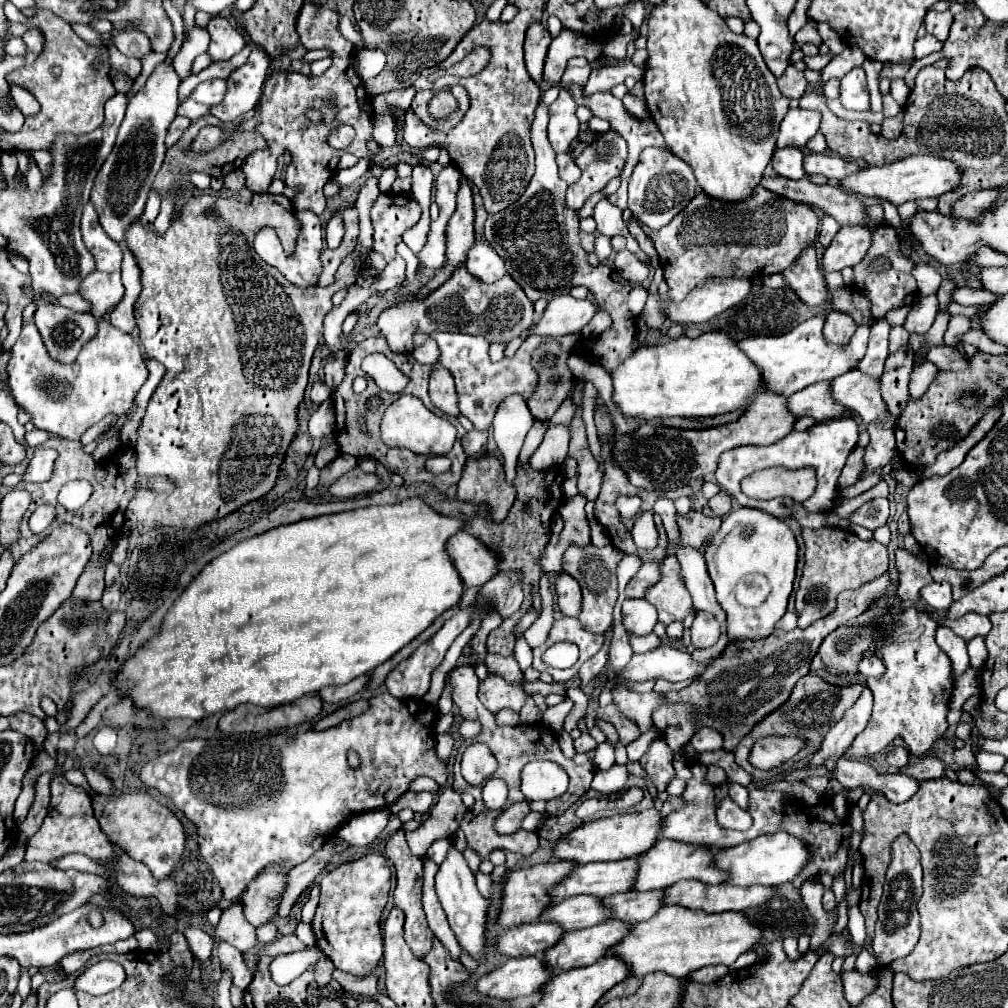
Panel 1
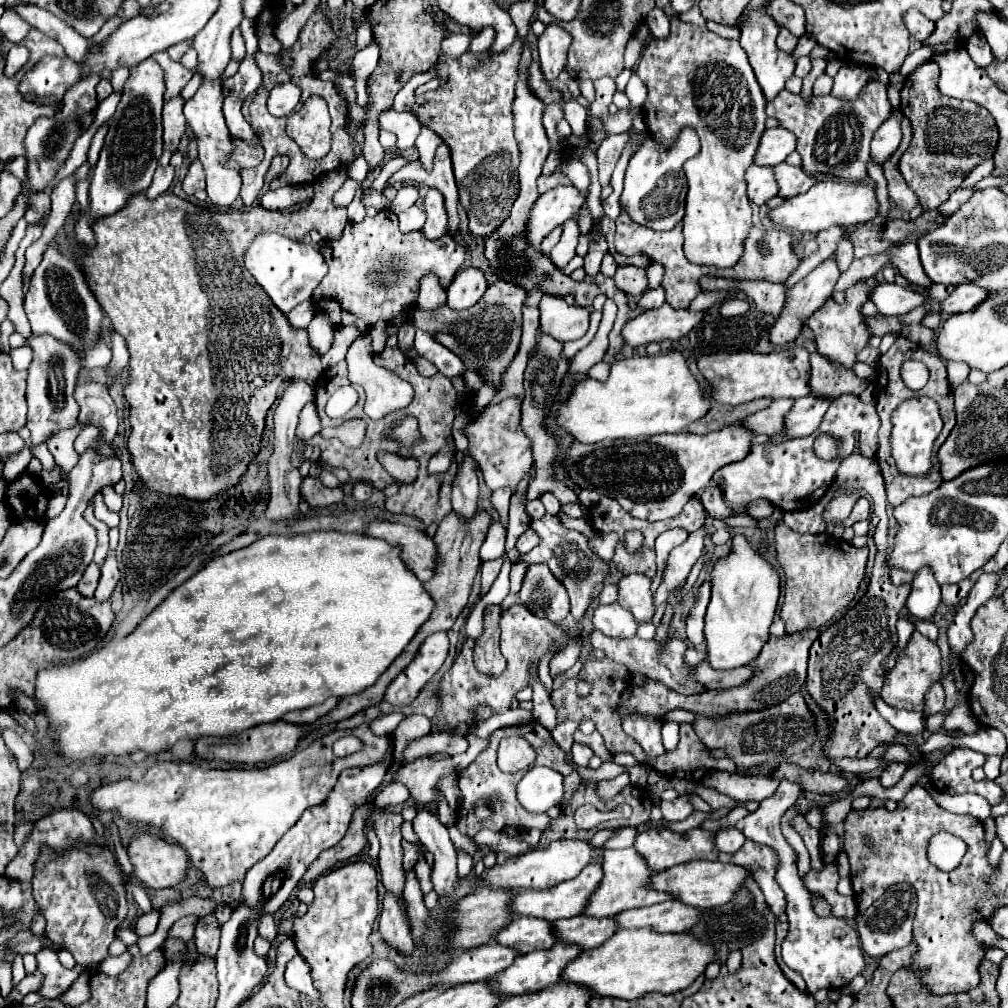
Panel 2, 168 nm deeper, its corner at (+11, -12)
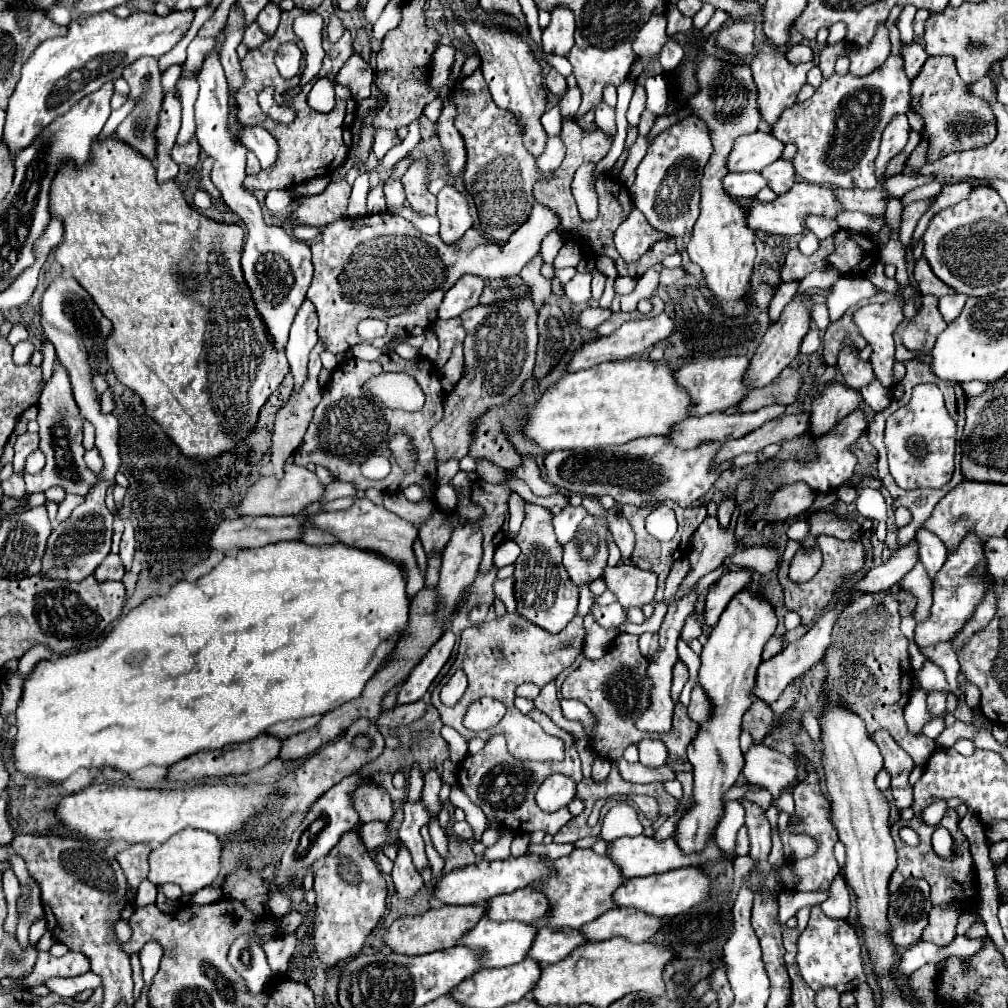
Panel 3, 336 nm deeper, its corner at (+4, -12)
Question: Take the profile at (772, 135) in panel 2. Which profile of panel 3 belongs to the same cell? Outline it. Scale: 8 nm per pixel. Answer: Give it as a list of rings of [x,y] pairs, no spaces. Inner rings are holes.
[[[755,132],[735,138],[735,146],[727,158],[729,172],[761,172],[767,164],[781,158],[783,142],[771,134]]]

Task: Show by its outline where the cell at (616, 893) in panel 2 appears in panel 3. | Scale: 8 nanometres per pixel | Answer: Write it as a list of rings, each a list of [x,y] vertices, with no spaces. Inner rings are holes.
[[[575,848],[569,856],[549,860],[547,866],[551,874],[547,878],[541,878],[539,882],[531,882],[531,888],[543,892],[551,902],[549,906],[551,914],[541,918],[539,922],[533,922],[537,930],[543,926],[553,928],[553,930],[581,928],[583,924],[599,918],[603,912],[615,908],[611,894],[617,890],[617,886],[623,880],[621,880],[619,868],[607,856],[595,854],[591,848],[583,848],[583,850]]]

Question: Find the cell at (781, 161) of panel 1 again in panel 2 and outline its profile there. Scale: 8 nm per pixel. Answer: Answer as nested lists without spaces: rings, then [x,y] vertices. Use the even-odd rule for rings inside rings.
[[[752,166],[746,172],[746,184],[748,184],[748,198],[758,206],[764,206],[768,200],[778,196],[776,178],[770,166]]]

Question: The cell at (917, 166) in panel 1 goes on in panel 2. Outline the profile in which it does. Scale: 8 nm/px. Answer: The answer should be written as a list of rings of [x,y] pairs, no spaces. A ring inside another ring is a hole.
[[[822,180],[812,186],[808,192],[788,198],[782,206],[770,210],[770,218],[774,224],[782,226],[794,234],[818,234],[820,230],[832,226],[850,226],[856,222],[868,222],[876,218],[880,210],[880,202],[876,198],[876,188],[862,182],[840,182],[840,180]]]

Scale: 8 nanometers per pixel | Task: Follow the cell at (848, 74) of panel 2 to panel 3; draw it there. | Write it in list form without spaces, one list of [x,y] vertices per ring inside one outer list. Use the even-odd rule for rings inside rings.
[[[883,22],[879,30],[875,32],[875,38],[871,38],[871,46],[855,46],[849,52],[851,58],[851,74],[865,76],[871,74],[871,70],[879,68],[883,60],[887,60],[891,52],[891,40],[889,40],[889,28]]]

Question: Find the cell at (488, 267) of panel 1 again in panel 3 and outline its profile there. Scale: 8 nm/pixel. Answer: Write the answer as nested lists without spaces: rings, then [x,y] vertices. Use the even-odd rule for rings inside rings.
[[[463,276],[459,278],[459,282],[447,290],[447,294],[443,296],[443,302],[437,310],[437,318],[439,320],[451,320],[461,316],[465,310],[473,308],[479,304],[479,296],[483,292],[485,282],[477,276]]]

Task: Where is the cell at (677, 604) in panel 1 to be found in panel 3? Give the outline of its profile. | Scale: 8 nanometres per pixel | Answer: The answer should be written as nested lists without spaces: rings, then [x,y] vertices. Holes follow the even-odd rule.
[[[621,562],[617,566],[603,568],[603,580],[607,590],[611,590],[623,608],[645,606],[653,602],[657,588],[657,574],[641,570],[631,562]]]

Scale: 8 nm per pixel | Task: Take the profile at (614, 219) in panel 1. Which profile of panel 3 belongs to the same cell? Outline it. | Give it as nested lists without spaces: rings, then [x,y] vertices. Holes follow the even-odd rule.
[[[595,270],[593,272],[593,292],[591,292],[591,298],[593,298],[593,302],[599,302],[599,298],[601,298],[601,294],[603,294],[603,288],[605,288],[605,274],[601,274],[599,270]]]

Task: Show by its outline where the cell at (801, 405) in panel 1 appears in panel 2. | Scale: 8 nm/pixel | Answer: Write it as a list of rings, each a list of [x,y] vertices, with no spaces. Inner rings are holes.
[[[780,398],[774,400],[766,410],[752,414],[750,418],[746,418],[746,426],[754,432],[754,434],[768,434],[768,436],[776,436],[784,430],[784,414],[788,414],[788,410],[794,406],[792,398]]]

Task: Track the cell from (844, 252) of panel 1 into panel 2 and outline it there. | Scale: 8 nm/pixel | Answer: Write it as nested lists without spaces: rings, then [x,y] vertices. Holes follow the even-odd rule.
[[[832,256],[830,260],[824,260],[820,266],[816,266],[816,270],[812,270],[806,278],[802,278],[796,286],[790,288],[788,292],[788,300],[786,300],[786,308],[782,312],[782,316],[774,322],[772,330],[770,330],[770,338],[774,344],[788,344],[788,342],[794,342],[796,336],[800,334],[800,328],[802,328],[802,322],[816,310],[820,308],[832,294],[834,286],[836,286],[836,280],[840,278],[840,270],[838,270],[838,262],[836,258]]]

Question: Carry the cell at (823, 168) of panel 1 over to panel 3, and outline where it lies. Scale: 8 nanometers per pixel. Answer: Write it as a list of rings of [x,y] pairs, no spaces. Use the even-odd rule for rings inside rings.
[[[777,158],[775,162],[771,162],[771,166],[765,166],[763,178],[767,178],[769,188],[775,194],[785,194],[793,184],[795,184],[795,170],[793,164],[785,158]]]

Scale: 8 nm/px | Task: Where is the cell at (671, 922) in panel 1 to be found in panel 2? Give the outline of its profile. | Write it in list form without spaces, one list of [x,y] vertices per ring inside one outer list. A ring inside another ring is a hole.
[[[618,930],[618,934],[614,934],[596,950],[586,950],[576,960],[572,960],[562,972],[562,982],[590,986],[592,992],[600,996],[634,1000],[646,992],[660,992],[660,994],[680,992],[686,986],[690,986],[698,978],[698,974],[706,970],[708,964],[716,960],[718,960],[716,948],[708,946],[706,942],[698,942],[690,934],[656,934],[656,930]]]

